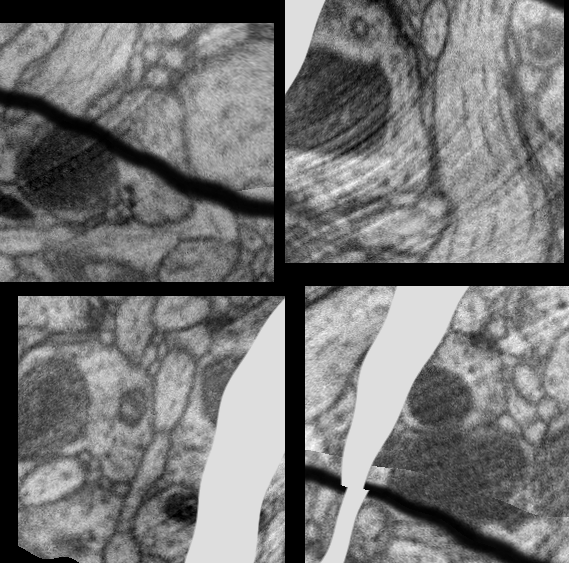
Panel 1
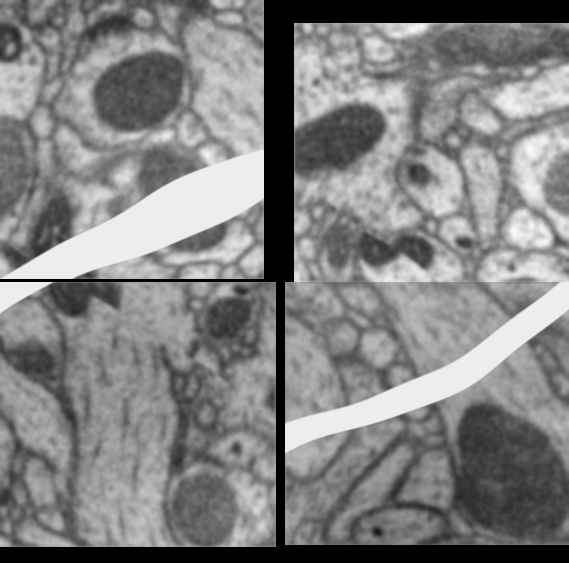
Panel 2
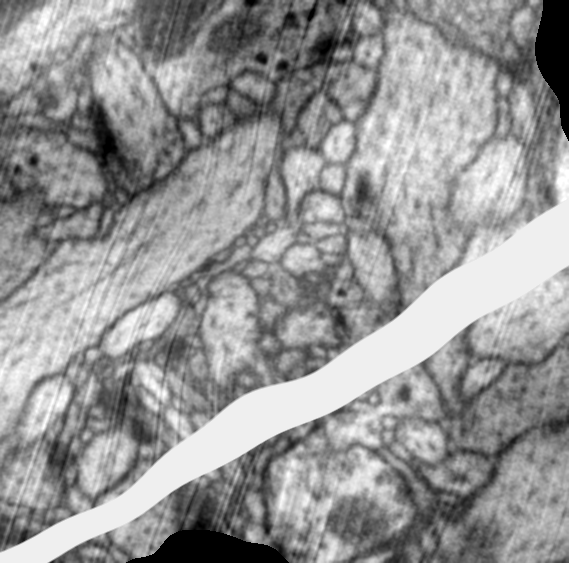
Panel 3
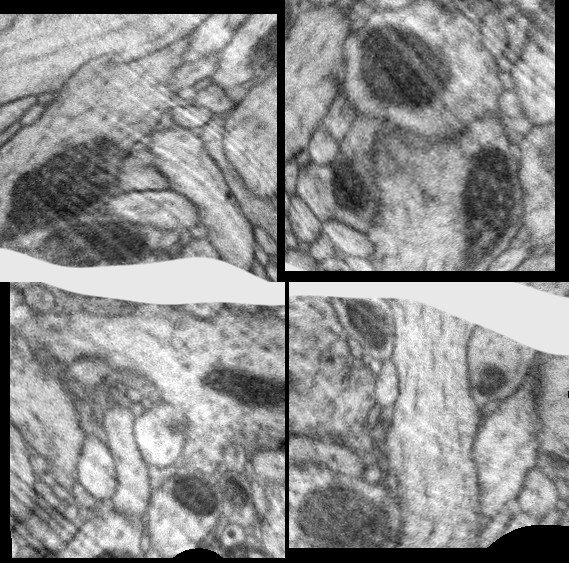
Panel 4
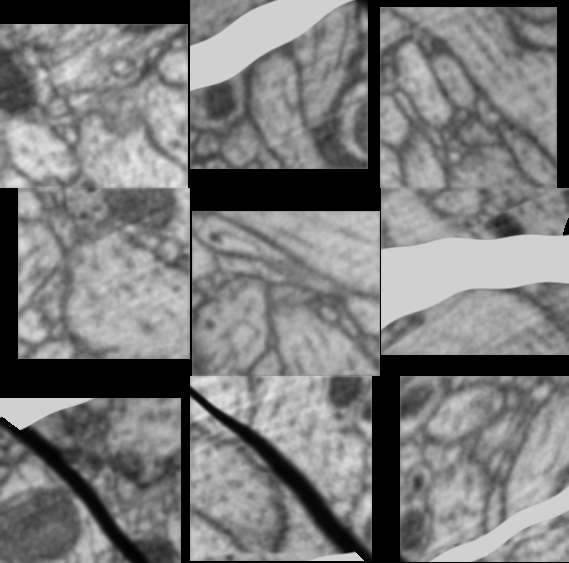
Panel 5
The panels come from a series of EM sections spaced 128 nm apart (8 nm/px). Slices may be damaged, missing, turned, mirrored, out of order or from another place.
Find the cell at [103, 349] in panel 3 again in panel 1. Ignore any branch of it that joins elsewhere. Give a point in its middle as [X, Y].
[60, 478]

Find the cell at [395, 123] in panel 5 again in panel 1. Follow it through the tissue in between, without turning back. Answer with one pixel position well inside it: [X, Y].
[172, 384]

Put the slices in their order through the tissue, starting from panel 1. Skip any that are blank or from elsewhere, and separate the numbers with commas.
1, 2, 4, 5, 3

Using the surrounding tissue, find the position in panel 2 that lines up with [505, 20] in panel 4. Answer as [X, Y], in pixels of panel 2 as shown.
[56, 32]

